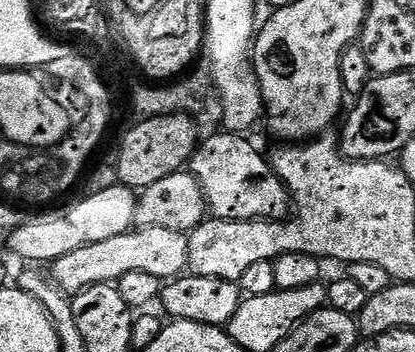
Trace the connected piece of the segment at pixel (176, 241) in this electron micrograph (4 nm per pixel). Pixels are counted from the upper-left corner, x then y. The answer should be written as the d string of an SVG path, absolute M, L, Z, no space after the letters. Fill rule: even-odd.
M136 227L125 234L117 234L117 238L81 246L81 250L65 254L65 258L52 260L49 276L62 292L68 294L80 292L94 284L115 284L125 274L133 274L133 270L145 270L145 274L153 274L158 280L167 282L188 271L187 237L188 233L177 230Z

